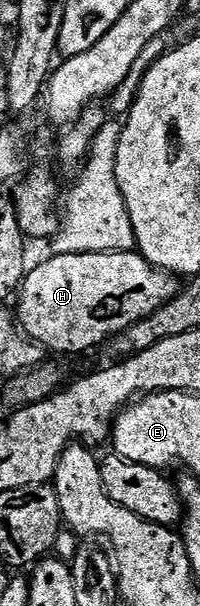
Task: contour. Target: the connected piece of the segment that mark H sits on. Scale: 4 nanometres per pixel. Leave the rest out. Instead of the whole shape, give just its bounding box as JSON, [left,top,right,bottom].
[18,251,178,353]

